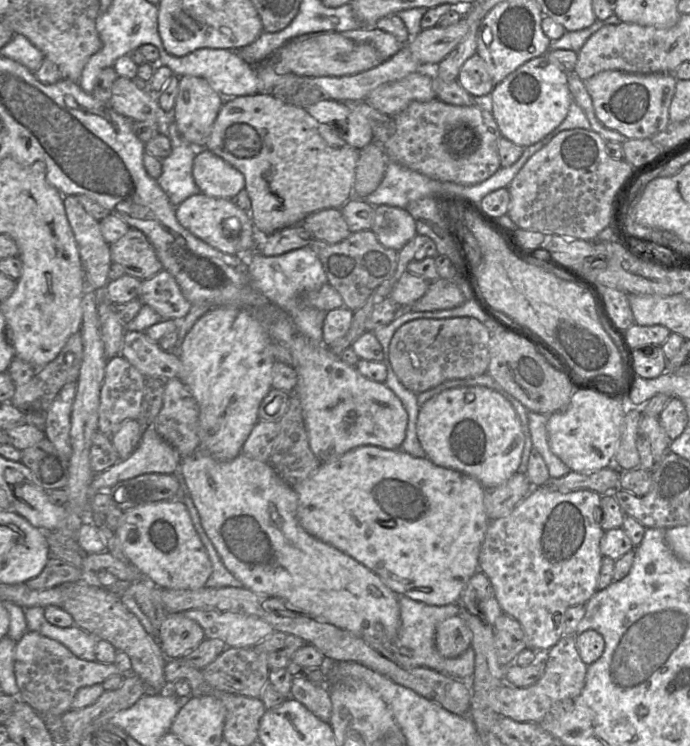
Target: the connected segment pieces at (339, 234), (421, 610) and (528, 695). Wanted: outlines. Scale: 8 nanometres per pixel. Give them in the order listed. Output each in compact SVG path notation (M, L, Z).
M328 208L312 213L300 224L312 239L327 244L338 243L351 234L341 210L337 208Z
M397 596L401 625L389 649L396 661L404 668L426 667L455 679L470 681L474 673L475 653L470 646L455 658L445 658L436 649L435 632L437 626L447 618L459 613L460 603L445 606L431 606L405 596Z
M564 636L546 653L540 655L545 660L545 671L533 685L517 688L503 683L487 694L487 707L493 713L508 717L516 722L540 723L550 712L551 707L560 700L575 699L580 695L586 678L587 667L576 648L575 636Z

